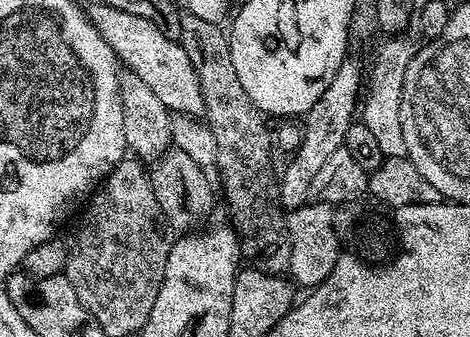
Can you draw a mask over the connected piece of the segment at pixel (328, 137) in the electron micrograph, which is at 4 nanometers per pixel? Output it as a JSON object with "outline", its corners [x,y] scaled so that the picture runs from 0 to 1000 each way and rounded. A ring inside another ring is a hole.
{"outline":[[[738,169],[679,300],[649,338],[640,430],[623,463],[623,478],[594,525],[598,605],[609,623],[628,623],[660,593],[662,537],[670,531],[672,510],[704,472],[713,448],[732,439],[738,380],[751,368],[760,341],[774,240],[777,217],[770,217],[751,169]]]}

